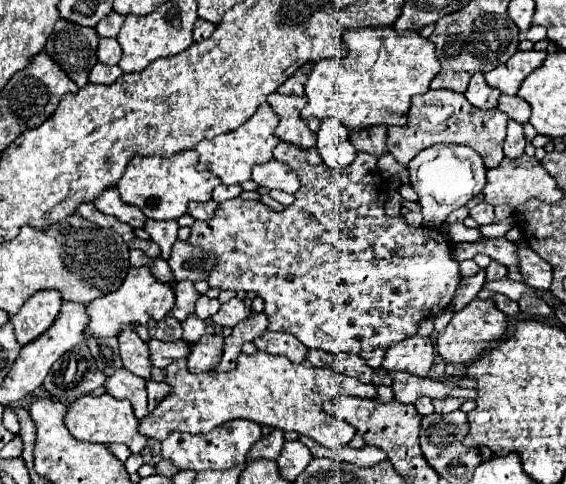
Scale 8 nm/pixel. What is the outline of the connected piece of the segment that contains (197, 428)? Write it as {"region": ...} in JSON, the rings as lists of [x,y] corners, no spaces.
{"region":[[[257,351],[255,355],[241,353],[237,367],[225,373],[201,373],[193,375],[187,371],[187,359],[173,361],[167,369],[165,383],[171,385],[171,395],[167,395],[159,407],[155,407],[139,423],[139,433],[145,437],[155,437],[163,441],[173,431],[187,433],[209,433],[213,427],[231,419],[251,419],[259,425],[271,425],[283,431],[297,431],[315,439],[317,443],[339,449],[345,447],[355,429],[333,415],[323,411],[325,401],[333,401],[341,395],[355,397],[375,397],[375,385],[361,383],[359,379],[337,373],[331,367],[313,367],[307,363],[293,363],[283,355],[269,355]]]}

